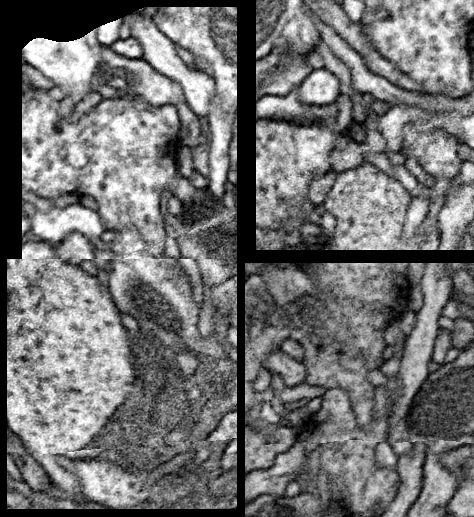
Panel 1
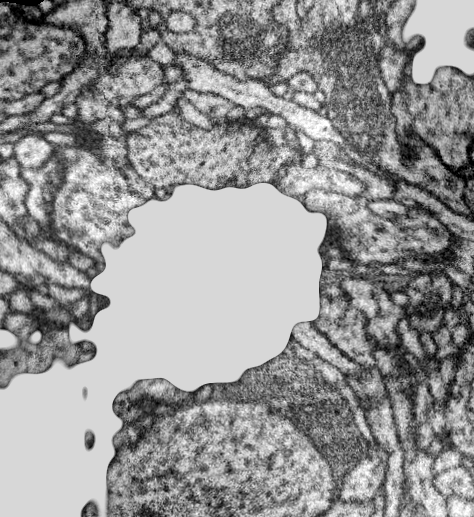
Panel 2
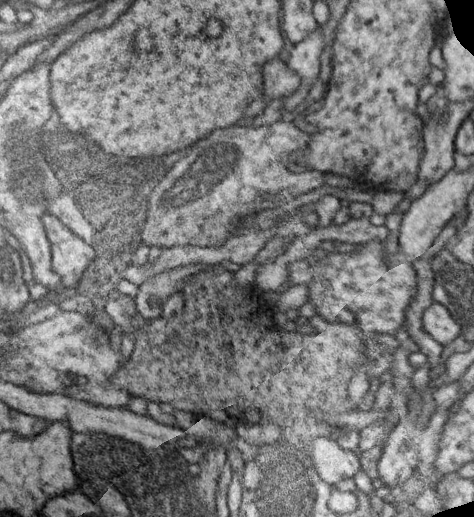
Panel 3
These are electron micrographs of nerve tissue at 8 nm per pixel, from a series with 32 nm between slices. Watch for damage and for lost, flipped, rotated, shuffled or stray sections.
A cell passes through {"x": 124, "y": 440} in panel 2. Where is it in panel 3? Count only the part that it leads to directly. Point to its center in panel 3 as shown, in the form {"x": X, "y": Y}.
{"x": 278, "y": 79}

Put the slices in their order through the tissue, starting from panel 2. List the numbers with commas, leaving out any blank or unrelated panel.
2, 1, 3

